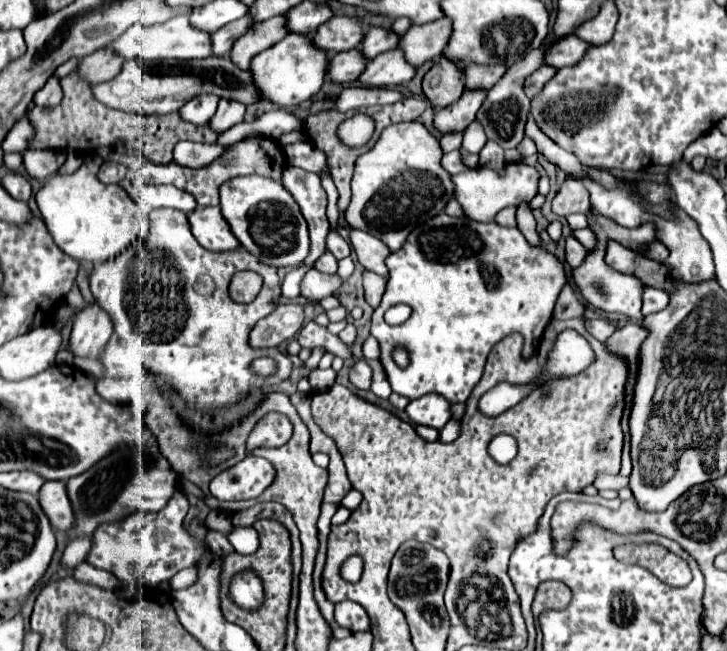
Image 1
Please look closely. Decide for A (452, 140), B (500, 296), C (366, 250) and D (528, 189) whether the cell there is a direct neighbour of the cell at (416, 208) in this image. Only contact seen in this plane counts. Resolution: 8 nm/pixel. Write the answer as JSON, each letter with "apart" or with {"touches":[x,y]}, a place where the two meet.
{"A":{"touches":[441,146]},"B":{"touches":[413,229]},"C":{"touches":[373,236]},"D":{"touches":[454,187]}}

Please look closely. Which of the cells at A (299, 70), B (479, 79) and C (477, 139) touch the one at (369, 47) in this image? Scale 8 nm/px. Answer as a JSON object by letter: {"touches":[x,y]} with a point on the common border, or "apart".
{"A":"apart","B":"apart","C":"apart"}

